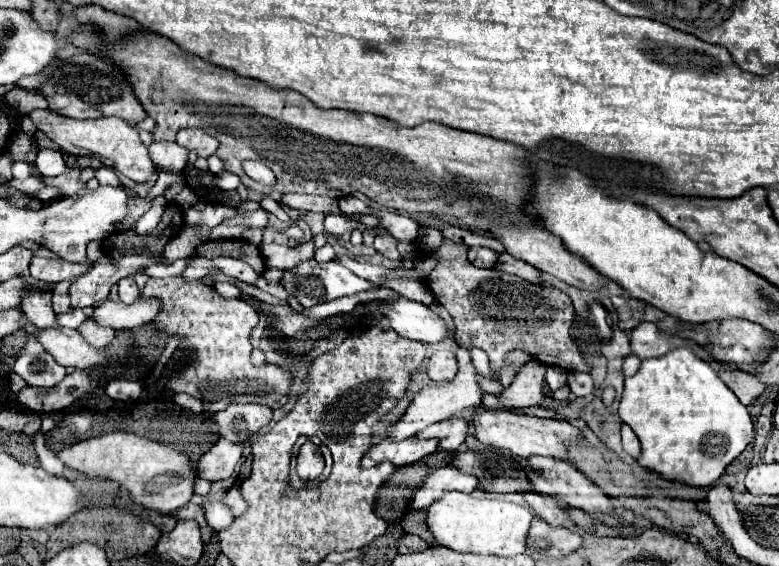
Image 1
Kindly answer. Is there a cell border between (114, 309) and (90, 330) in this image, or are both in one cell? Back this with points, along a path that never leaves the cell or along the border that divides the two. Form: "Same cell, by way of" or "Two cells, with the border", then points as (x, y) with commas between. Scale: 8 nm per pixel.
Two cells, with the border (91, 317), (94, 318), (99, 324), (101, 324), (101, 326), (111, 327), (114, 328), (116, 331)

